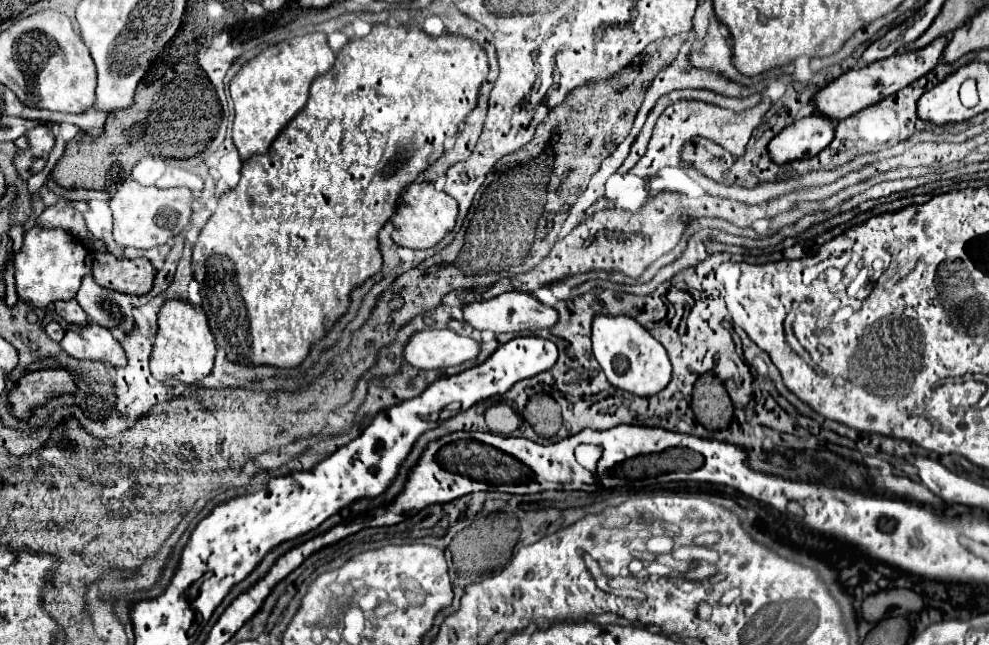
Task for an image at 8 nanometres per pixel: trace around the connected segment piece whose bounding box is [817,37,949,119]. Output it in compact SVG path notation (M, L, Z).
M937 37L933 43L917 49L917 51L905 51L905 53L895 53L887 59L875 61L867 67L861 69L851 69L847 73L843 73L839 79L835 79L833 83L829 83L825 89L821 89L817 93L817 111L821 115L827 115L831 119L845 119L881 99L885 99L887 95L907 87L909 83L913 83L915 79L927 75L929 71L935 69L935 65L939 63L945 47L947 47L949 39L947 37Z

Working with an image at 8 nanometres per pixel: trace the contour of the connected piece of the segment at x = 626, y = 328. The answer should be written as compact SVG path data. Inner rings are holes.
M595 315L591 323L591 343L593 355L599 361L601 369L605 371L611 385L639 395L649 397L659 393L671 381L671 363L667 357L665 347L633 317L627 315Z

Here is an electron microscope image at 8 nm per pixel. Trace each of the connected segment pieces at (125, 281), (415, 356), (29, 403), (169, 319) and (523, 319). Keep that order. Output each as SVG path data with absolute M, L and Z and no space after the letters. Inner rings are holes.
M95 253L93 259L93 279L107 289L129 293L129 295L145 295L151 291L155 269L143 259L125 259L115 257L111 253Z
M449 329L419 331L407 341L403 359L417 369L447 369L477 357L479 345Z
M43 369L21 377L19 387L11 393L9 401L19 419L27 419L35 405L43 405L49 397L71 393L75 377L65 369Z
M169 299L159 309L157 317L159 317L157 337L149 357L153 377L157 381L167 381L171 377L177 377L183 383L197 383L199 379L209 375L213 369L217 343L207 323L203 307L201 305L193 307L189 301L181 301L181 299Z
M507 291L503 295L497 295L487 301L475 301L475 303L465 303L463 307L463 321L469 323L471 327L479 331L493 331L493 333L507 333L507 331L525 331L525 329L549 329L557 323L557 311L553 307L547 307L533 299L527 293L521 291Z

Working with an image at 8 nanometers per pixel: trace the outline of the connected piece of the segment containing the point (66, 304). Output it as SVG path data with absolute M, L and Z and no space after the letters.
M71 299L71 301L57 301L57 303L55 303L55 311L57 311L67 323L77 323L77 325L85 325L85 323L87 323L87 315L85 315L85 311L77 305L75 299Z

